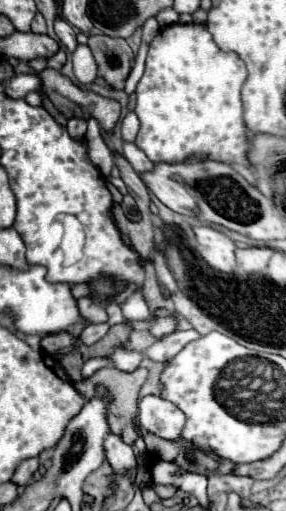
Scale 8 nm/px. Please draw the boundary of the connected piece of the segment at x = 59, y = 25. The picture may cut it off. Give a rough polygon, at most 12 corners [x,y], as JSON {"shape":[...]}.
{"shape":[[54,20],[60,44],[68,52],[78,46],[74,28],[66,20]]}

